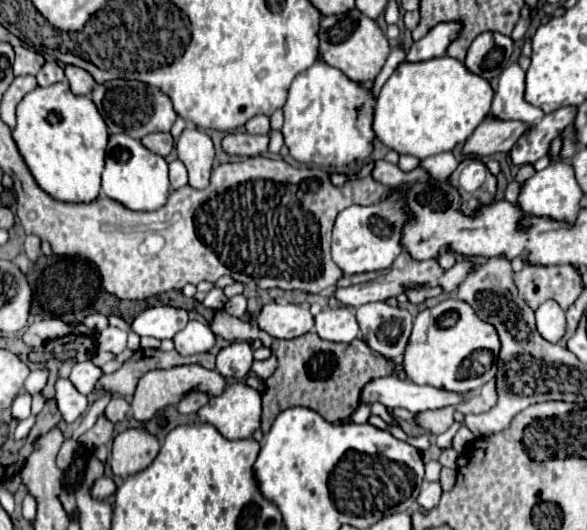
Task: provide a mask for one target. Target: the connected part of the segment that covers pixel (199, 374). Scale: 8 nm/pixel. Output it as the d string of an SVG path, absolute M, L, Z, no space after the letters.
M199 364L175 366L175 368L169 368L169 370L151 370L137 384L137 390L135 390L135 396L133 396L133 402L131 402L133 416L139 422L145 422L151 416L155 416L155 412L159 412L161 408L167 408L169 404L177 404L187 392L191 392L199 384L201 384L201 392L217 396L225 388L225 378L217 370L207 370L207 368L199 366Z

